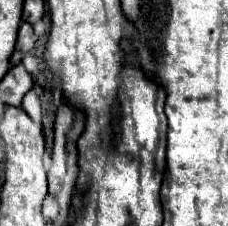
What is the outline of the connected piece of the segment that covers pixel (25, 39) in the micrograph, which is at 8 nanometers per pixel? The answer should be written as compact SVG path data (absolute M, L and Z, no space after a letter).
M22 23L22 25L20 25L20 31L18 31L18 43L16 43L16 51L20 51L22 55L30 53L30 51L32 51L32 47L34 47L34 43L36 43L36 39L38 39L38 37L34 35L32 25Z

